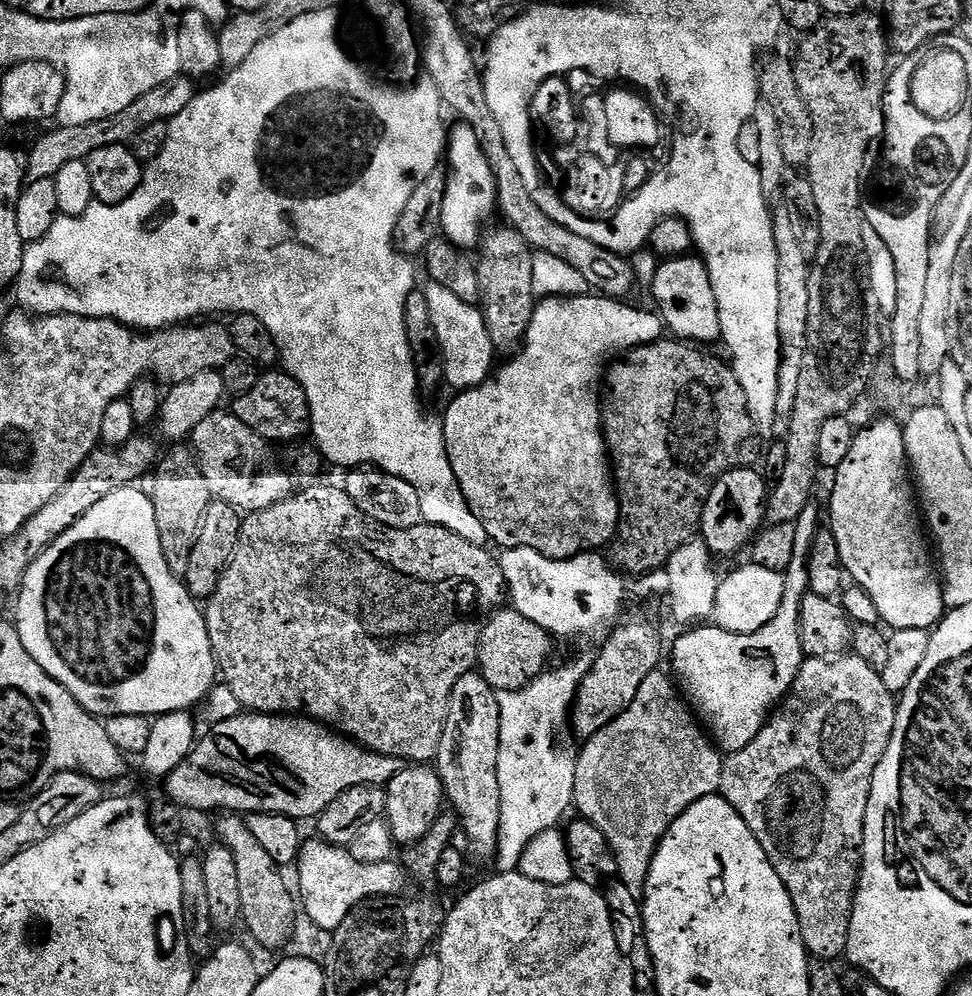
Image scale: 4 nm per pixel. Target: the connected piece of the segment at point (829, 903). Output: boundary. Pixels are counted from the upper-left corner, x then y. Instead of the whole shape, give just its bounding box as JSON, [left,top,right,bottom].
[719,654,898,961]

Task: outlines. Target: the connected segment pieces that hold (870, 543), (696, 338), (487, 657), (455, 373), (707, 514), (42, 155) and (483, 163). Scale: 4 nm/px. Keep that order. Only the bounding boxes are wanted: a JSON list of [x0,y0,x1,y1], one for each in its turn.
[[830,418,944,630],[650,254,725,346],[479,610,553,693],[422,282,494,390],[700,467,770,557],[26,74,198,181],[442,122,497,250]]

